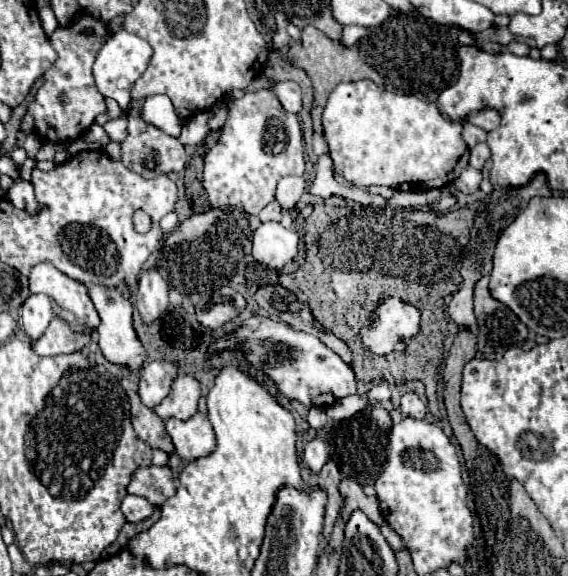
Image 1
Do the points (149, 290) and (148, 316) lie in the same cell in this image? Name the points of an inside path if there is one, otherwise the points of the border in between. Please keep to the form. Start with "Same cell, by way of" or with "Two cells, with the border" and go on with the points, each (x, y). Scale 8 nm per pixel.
Same cell, by way of (150, 303)

